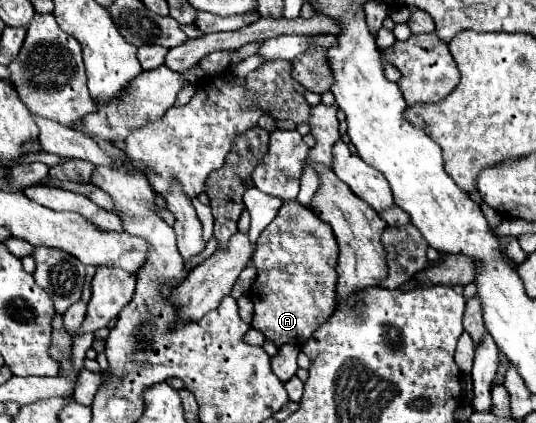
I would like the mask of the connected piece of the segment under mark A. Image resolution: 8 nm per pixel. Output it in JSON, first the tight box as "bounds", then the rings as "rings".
{"bounds":[249,200,339,348],"rings":[[[297,200],[285,202],[279,214],[275,216],[275,220],[261,232],[253,254],[257,278],[249,288],[249,298],[255,302],[255,314],[251,326],[263,332],[265,338],[273,342],[277,348],[287,343],[301,348],[303,343],[315,334],[315,330],[333,316],[337,308],[337,298],[335,298],[337,254],[339,246],[335,242],[331,226],[325,224],[313,210],[301,206]]]}

